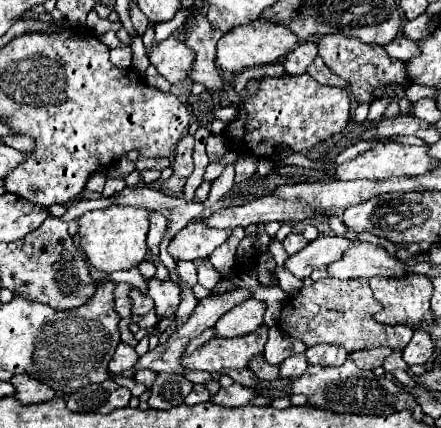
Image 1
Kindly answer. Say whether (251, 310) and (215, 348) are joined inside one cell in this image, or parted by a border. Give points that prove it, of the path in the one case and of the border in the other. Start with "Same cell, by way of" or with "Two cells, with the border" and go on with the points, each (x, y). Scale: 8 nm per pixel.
Two cells, with the border (216, 337), (233, 339), (234, 337), (249, 335), (250, 333), (256, 332), (256, 329), (259, 329), (263, 324)

